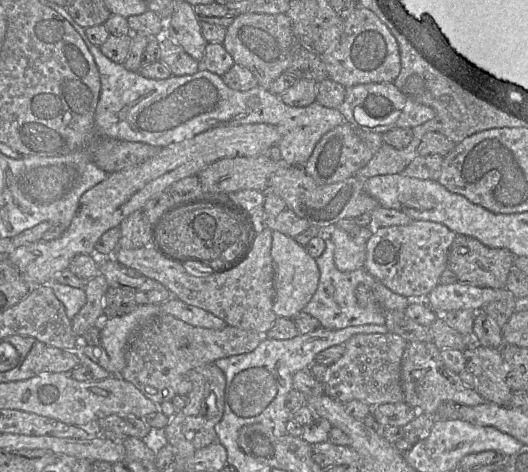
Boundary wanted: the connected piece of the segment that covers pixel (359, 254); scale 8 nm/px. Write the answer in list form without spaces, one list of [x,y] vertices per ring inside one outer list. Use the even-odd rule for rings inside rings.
[[[340,228],[323,229],[330,234],[334,243],[334,263],[341,272],[351,272],[365,266],[366,243],[357,243],[347,232]]]

